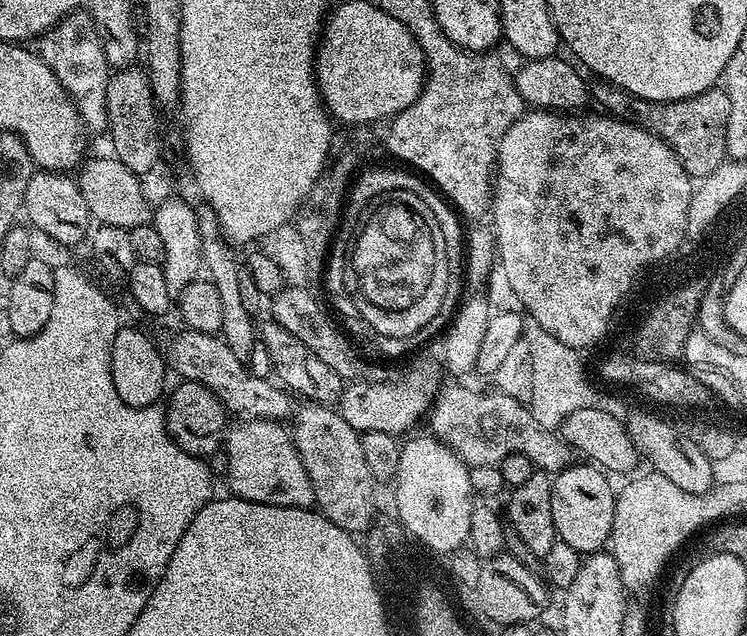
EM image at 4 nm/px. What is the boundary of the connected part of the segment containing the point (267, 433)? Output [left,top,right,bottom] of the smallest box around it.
[226,419,316,508]

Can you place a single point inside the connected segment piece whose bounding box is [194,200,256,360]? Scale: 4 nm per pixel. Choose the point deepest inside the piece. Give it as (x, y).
(218, 257)

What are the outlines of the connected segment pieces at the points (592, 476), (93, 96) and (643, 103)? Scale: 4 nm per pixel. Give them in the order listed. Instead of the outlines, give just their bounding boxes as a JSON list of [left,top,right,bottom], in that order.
[[550,462,616,554],[38,10,110,133],[594,82,730,178]]

